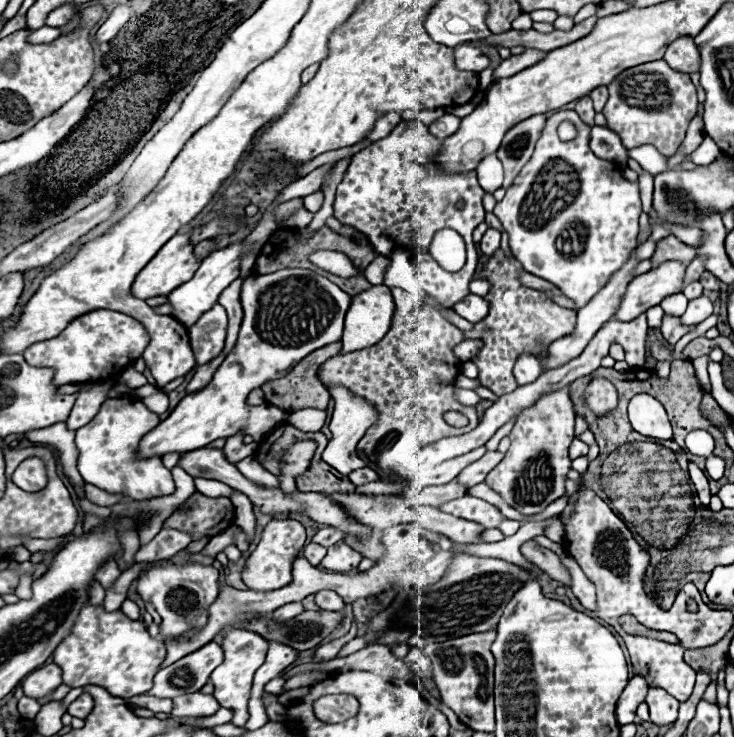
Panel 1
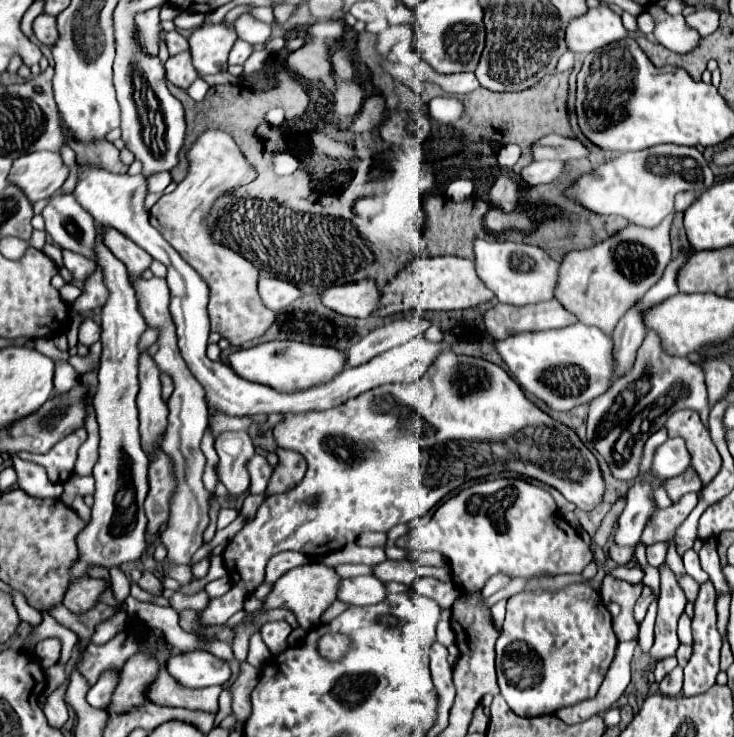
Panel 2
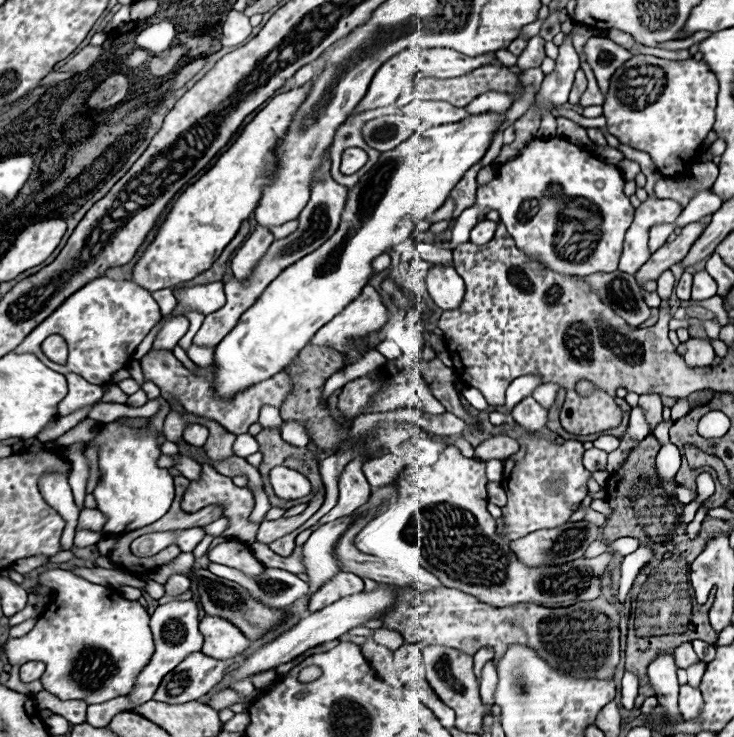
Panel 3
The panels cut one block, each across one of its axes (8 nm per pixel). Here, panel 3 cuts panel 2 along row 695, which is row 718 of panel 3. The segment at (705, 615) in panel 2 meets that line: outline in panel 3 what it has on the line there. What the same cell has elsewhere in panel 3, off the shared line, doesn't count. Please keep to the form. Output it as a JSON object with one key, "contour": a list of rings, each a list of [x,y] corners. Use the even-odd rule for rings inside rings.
{"contour":[[[688,684],[680,688],[680,698],[678,698],[678,706],[682,712],[684,720],[696,720],[702,714],[702,694],[696,688],[690,688]]]}

